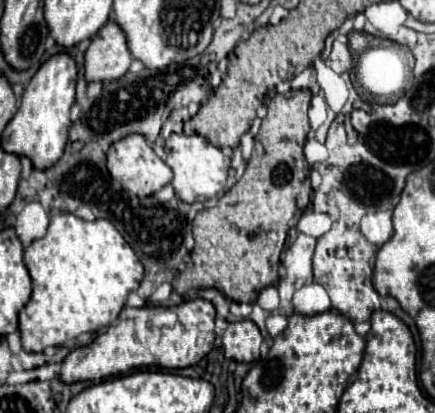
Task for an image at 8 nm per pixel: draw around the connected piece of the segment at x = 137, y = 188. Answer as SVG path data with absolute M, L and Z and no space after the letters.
M128 135L126 139L120 139L118 143L110 145L108 172L111 179L116 179L126 191L138 197L148 197L172 181L172 169L152 151L152 147L146 139L142 139L142 135Z

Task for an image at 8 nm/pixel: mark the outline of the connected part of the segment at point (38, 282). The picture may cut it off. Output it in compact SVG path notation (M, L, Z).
M72 213L50 219L48 233L24 249L24 263L32 277L32 297L20 311L22 349L28 353L42 353L50 345L108 327L144 273L132 247L108 219L84 221Z

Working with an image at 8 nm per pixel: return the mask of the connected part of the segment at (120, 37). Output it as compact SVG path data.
M106 23L92 39L84 55L84 77L88 83L108 83L120 79L132 63L126 37L116 23Z

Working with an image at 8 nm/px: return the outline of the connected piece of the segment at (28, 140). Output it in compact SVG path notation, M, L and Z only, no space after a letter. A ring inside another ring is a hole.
M64 53L50 57L38 69L38 73L30 79L28 87L24 89L16 115L2 133L2 149L6 153L28 157L32 161L32 167L40 171L52 167L62 157L70 127L70 107L74 103L76 73L78 69L74 59Z

